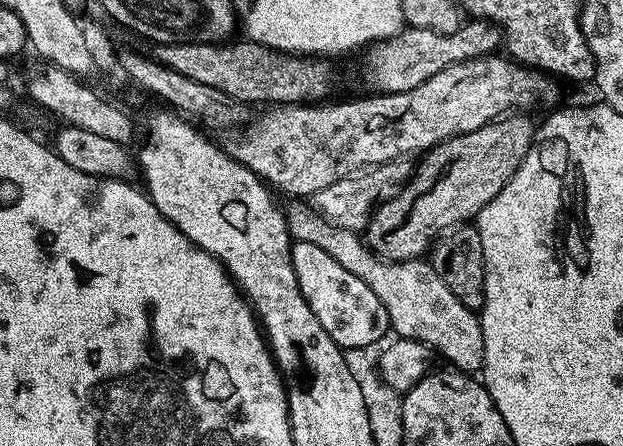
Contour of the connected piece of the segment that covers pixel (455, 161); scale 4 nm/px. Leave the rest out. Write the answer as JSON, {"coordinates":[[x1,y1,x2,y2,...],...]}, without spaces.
{"coordinates":[[510,113,471,133,445,139,424,152,421,164,412,168,408,182,369,216,363,238,370,249,390,261,419,259,442,233,476,220,483,205,507,185,535,142,535,123,527,116]]}

